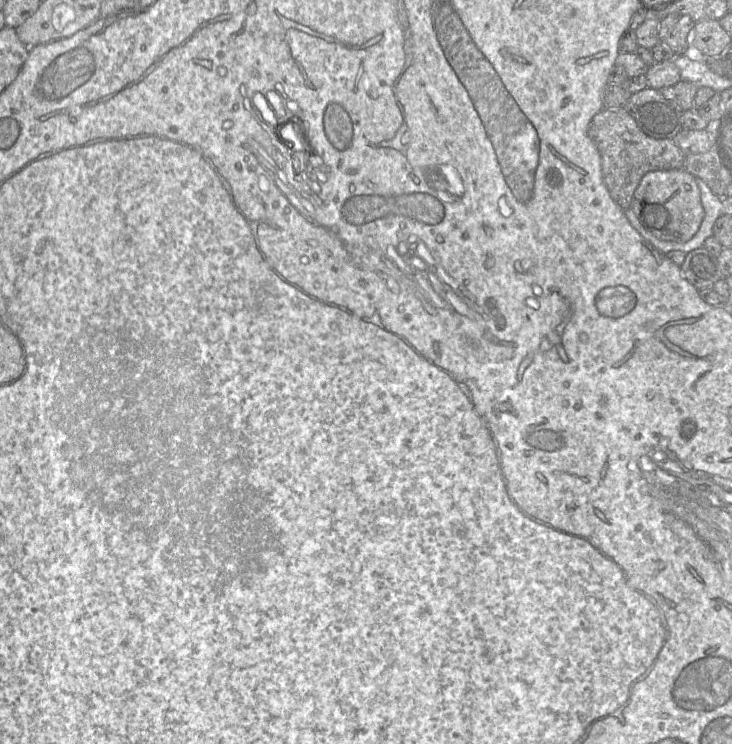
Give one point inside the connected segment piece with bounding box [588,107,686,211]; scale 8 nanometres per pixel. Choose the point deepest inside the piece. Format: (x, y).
(627, 154)

